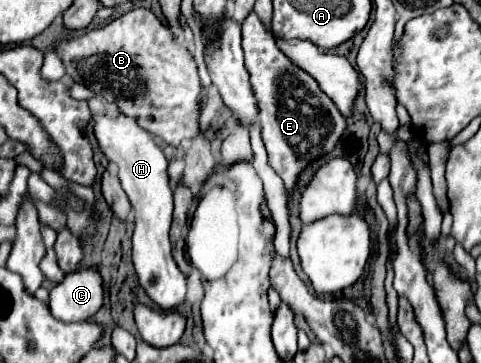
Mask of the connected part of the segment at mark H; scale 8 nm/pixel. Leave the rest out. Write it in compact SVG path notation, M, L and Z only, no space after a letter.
M118 112L118 116L114 118L94 116L94 136L108 162L118 166L118 178L134 208L136 228L132 238L132 262L140 286L162 310L174 310L178 304L186 302L186 276L172 258L168 238L174 212L174 196L166 174L168 162L154 142L154 136L148 130L140 128L136 118L130 118L122 112Z

